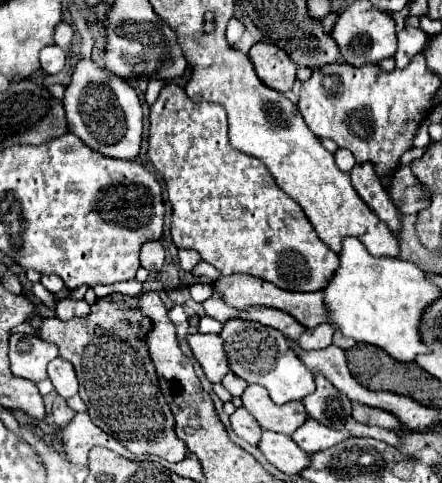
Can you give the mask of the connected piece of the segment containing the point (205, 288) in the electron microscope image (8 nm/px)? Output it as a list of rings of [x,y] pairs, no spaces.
[[[196,283],[196,285],[190,285],[190,297],[198,303],[206,301],[208,297],[212,295],[212,287],[210,285],[202,285],[202,283]]]

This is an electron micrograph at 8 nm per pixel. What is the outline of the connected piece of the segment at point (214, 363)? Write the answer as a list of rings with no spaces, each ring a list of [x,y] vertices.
[[[194,333],[186,335],[186,341],[202,365],[206,377],[210,383],[220,383],[222,377],[228,373],[228,359],[222,347],[222,339],[216,335],[204,335],[204,333]]]

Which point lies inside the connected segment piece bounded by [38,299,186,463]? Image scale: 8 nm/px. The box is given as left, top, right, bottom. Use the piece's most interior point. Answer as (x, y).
(118, 384)

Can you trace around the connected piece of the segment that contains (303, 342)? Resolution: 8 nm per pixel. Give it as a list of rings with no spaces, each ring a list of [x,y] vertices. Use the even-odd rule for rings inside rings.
[[[328,323],[316,325],[312,329],[306,329],[306,333],[302,333],[298,343],[304,349],[324,349],[332,343],[332,333],[334,333],[332,325],[328,325]]]

